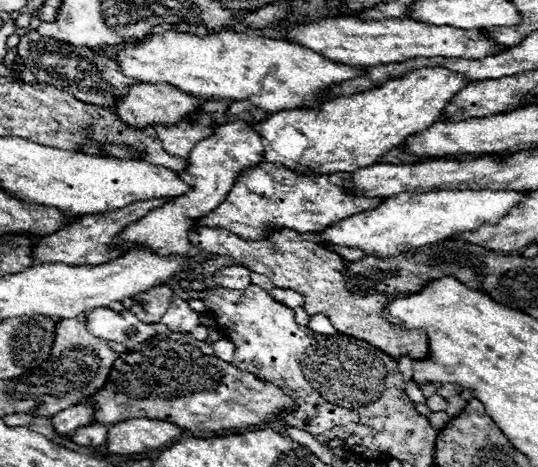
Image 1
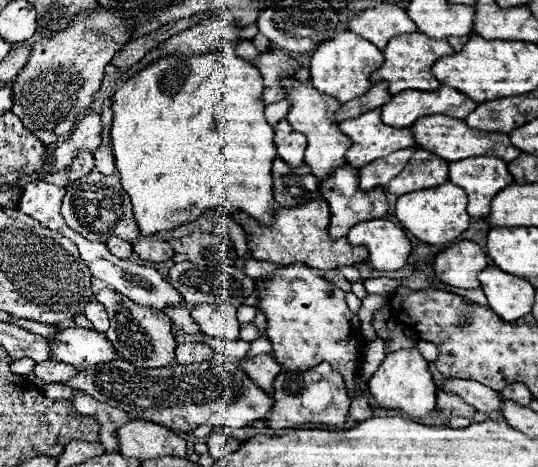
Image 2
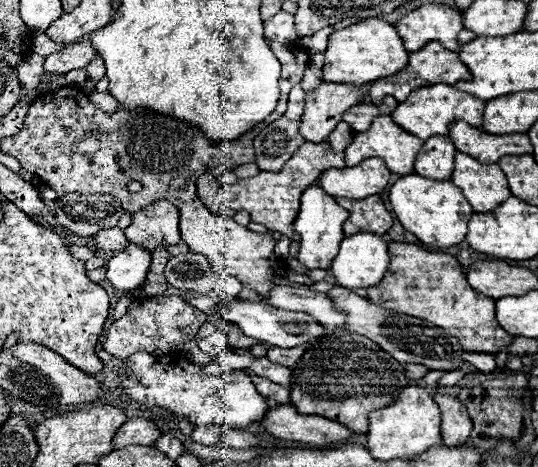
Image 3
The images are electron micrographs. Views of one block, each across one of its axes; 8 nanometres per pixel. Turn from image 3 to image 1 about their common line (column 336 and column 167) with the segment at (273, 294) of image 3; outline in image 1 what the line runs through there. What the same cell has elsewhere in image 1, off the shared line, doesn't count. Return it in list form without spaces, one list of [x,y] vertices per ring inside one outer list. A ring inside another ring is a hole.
[[[174,296],[174,300],[170,302],[170,308],[166,310],[166,314],[162,316],[162,324],[172,330],[172,332],[192,332],[196,326],[200,326],[198,322],[198,312],[194,312],[190,308],[190,304],[178,296]]]

